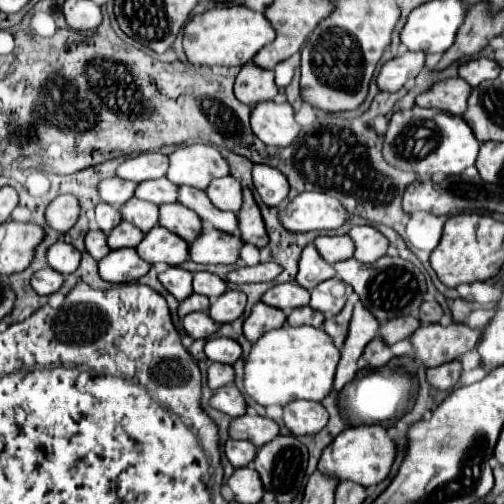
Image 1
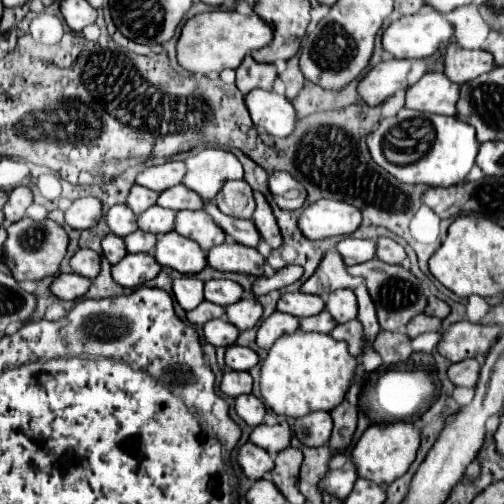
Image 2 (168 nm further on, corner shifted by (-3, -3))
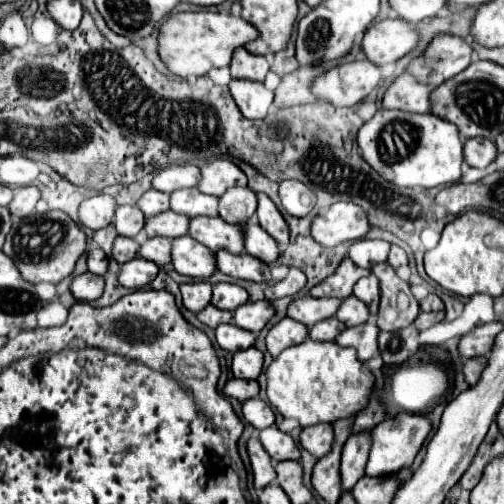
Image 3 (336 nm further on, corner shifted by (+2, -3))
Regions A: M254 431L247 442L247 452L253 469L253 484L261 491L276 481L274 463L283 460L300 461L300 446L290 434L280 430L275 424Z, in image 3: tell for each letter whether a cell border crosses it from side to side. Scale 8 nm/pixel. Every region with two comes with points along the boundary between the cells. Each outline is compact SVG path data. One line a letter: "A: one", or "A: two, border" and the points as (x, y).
A: two, border (258, 431), (257, 439), (273, 463)

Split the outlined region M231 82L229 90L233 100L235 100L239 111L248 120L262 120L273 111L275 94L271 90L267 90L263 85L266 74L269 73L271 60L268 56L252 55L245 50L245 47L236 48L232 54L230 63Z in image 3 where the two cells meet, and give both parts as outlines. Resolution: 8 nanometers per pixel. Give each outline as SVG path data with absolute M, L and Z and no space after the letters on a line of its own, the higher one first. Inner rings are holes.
M245 47L236 48L230 63L231 78L262 82L269 73L271 60L268 56L252 55Z
M232 79L229 90L239 111L248 120L262 120L273 111L275 94L262 82Z

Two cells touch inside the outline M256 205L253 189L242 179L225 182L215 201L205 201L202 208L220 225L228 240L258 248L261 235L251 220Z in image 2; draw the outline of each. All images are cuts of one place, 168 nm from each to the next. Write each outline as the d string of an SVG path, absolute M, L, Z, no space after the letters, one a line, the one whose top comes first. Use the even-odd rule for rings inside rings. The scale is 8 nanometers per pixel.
M228 180L215 196L220 212L233 218L251 219L256 210L253 189L245 180Z
M205 201L205 205L203 205L202 208L214 219L216 224L220 225L220 228L222 228L225 235L227 235L228 240L242 244L242 246L258 248L261 235L251 219L227 216L227 214L220 212L215 201Z

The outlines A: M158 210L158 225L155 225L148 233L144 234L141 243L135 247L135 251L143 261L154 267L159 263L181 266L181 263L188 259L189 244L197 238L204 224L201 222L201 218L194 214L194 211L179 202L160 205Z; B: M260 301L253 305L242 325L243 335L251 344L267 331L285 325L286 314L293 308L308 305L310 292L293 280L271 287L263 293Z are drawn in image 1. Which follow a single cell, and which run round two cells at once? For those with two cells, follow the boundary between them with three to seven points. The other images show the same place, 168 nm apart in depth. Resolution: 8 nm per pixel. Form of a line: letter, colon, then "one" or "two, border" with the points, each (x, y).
A: two, border (158, 225), (160, 224), (178, 234), (188, 244)
B: two, border (261, 302), (281, 308), (286, 313)

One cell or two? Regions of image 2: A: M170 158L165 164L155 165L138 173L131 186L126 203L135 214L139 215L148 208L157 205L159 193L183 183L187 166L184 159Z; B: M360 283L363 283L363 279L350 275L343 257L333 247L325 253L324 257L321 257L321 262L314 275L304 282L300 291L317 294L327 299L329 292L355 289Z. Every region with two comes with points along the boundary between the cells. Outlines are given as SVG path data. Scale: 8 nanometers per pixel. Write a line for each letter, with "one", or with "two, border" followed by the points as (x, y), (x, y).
A: two, border (135, 183), (147, 187), (159, 192)
B: one

